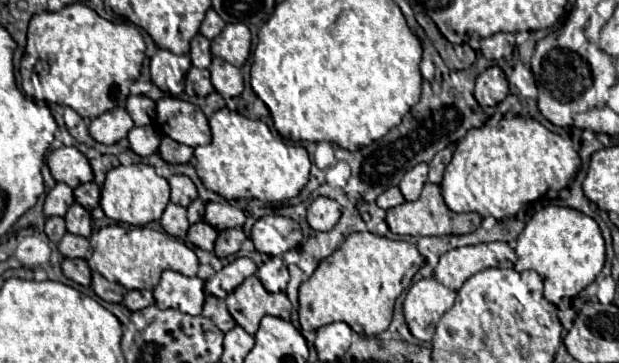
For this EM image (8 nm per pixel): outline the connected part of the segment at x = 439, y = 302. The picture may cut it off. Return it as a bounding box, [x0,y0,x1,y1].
[404,277,456,341]

